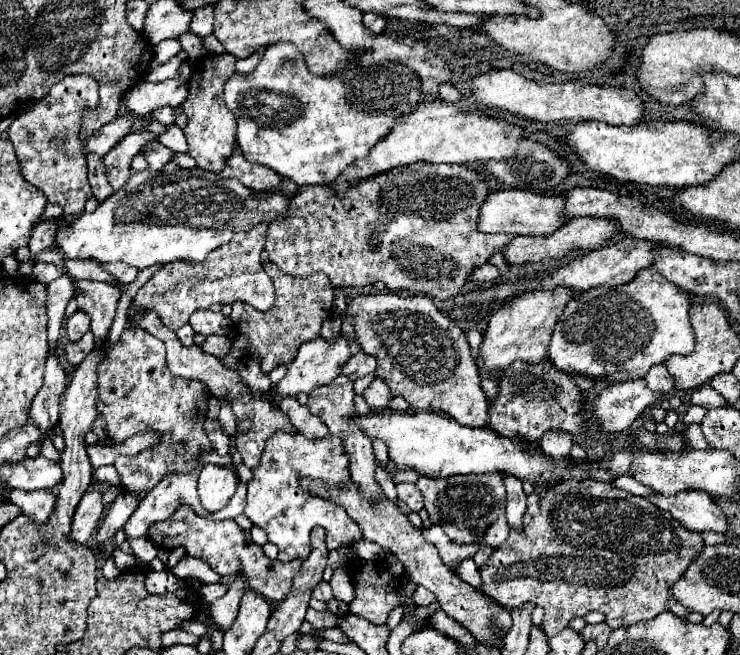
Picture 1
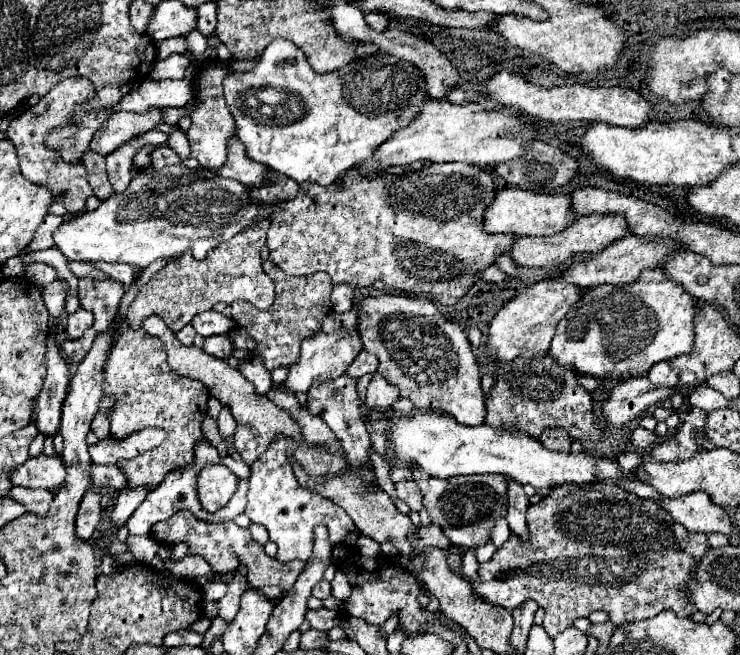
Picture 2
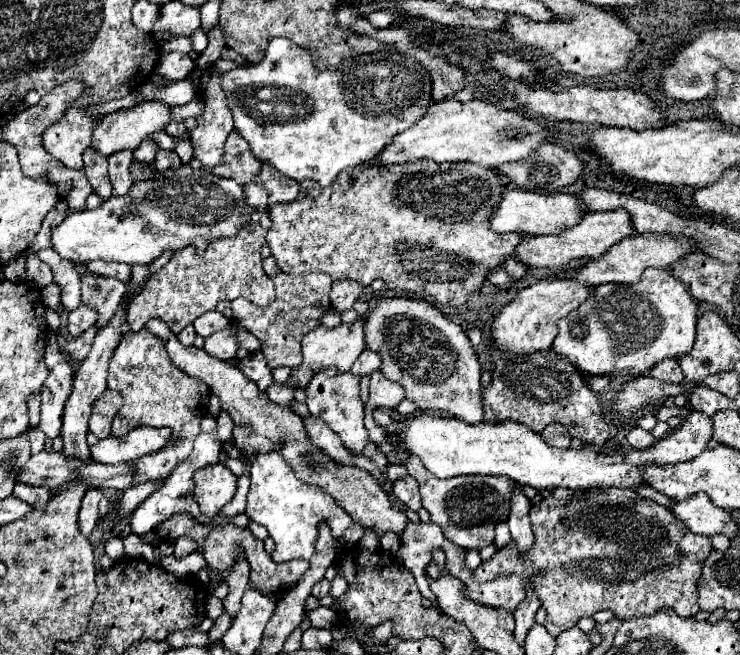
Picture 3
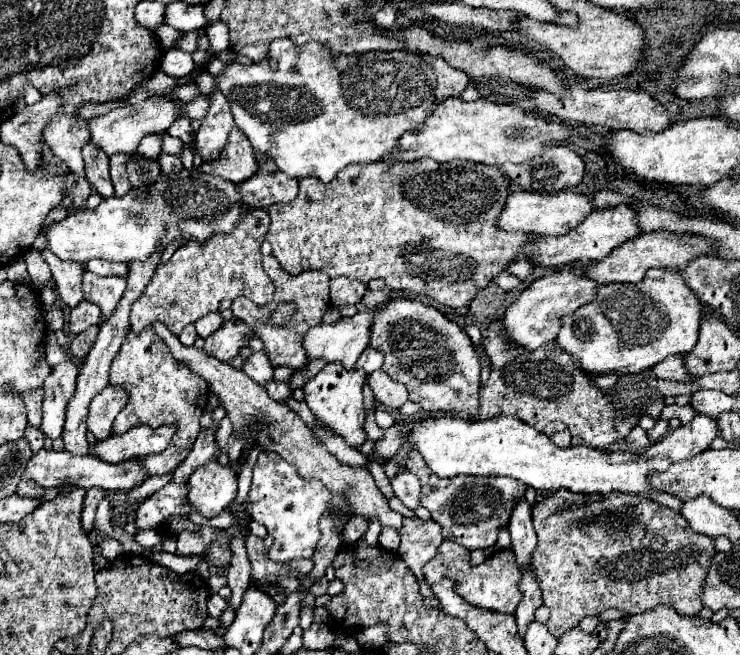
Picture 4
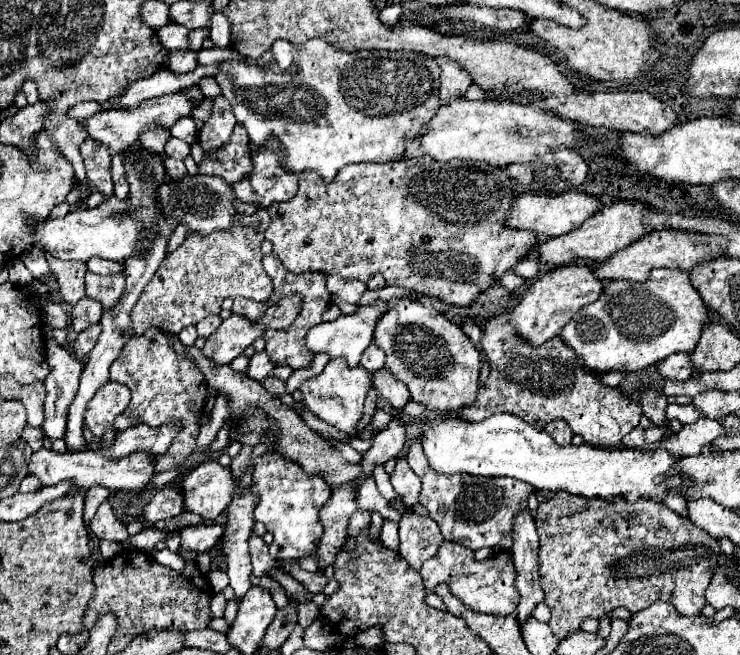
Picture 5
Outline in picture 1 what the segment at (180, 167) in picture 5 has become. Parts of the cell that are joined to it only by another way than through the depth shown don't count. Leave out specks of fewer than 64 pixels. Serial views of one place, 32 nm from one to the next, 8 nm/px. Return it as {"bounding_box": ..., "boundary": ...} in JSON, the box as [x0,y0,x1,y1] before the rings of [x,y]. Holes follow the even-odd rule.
{"bounding_box":[140,142,172,170],"boundary":[[[148,142],[140,152],[144,152],[146,156],[146,162],[148,162],[148,166],[152,168],[152,170],[158,170],[158,168],[162,168],[166,162],[170,162],[170,158],[172,158],[172,150],[168,150],[168,148],[164,148],[162,144],[158,144],[158,142]]]}

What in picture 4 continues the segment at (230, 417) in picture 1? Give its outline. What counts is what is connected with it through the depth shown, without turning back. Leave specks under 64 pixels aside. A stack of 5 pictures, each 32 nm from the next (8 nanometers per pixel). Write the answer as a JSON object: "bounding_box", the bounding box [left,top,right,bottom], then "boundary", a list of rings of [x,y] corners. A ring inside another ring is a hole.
{"bounding_box":[216,416,232,444],"boundary":[[[224,416],[224,418],[220,420],[220,426],[218,426],[218,430],[216,430],[216,436],[218,436],[220,444],[226,444],[226,442],[230,440],[230,436],[232,436],[232,424],[230,424],[230,418],[228,418],[228,416]]]}

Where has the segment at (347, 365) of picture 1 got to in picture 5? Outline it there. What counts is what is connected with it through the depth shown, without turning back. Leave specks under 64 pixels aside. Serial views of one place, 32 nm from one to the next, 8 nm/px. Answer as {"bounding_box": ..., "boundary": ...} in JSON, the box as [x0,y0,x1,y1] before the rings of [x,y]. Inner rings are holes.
{"bounding_box":[358,344,384,372],"boundary":[[[370,344],[370,346],[364,350],[358,366],[366,368],[368,372],[380,370],[380,368],[384,366],[384,352],[380,352],[380,348],[374,348],[374,344]]]}

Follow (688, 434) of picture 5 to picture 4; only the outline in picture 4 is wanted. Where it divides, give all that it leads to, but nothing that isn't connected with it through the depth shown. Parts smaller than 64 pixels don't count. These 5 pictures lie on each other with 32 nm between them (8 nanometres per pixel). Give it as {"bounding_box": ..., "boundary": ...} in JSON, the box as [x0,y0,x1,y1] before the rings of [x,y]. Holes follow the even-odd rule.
{"bounding_box":[636,414,716,462],"boundary":[[[696,414],[692,422],[682,424],[680,428],[668,432],[660,442],[652,444],[644,452],[636,452],[636,458],[654,458],[664,456],[670,462],[680,462],[686,458],[692,458],[700,454],[700,450],[706,450],[710,442],[716,436],[716,422],[706,414]]]}

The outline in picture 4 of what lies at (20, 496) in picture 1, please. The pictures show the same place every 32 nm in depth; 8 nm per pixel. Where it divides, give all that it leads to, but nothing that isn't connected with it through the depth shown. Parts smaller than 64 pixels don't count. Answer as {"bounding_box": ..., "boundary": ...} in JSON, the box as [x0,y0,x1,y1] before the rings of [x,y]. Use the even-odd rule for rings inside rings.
{"bounding_box":[16,480,44,498],"boundary":[[[22,480],[16,488],[16,494],[22,496],[22,498],[40,498],[44,496],[44,488],[38,486],[38,484],[32,484],[32,480]]]}

